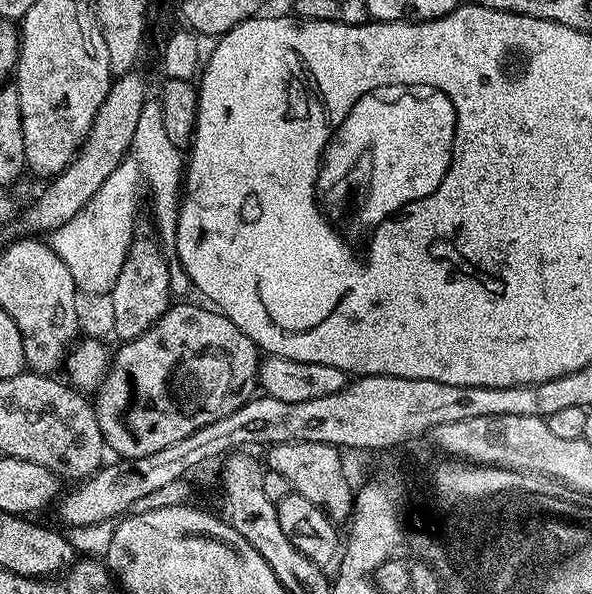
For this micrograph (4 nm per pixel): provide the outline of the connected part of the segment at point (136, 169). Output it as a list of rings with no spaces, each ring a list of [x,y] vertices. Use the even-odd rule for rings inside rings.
[[[157,99],[147,100],[142,107],[133,144],[121,165],[105,179],[105,184],[69,221],[48,234],[47,242],[69,269],[76,290],[91,294],[108,294],[115,287],[117,275],[128,255],[137,233],[135,219],[145,182],[149,187],[157,219],[160,240],[167,245],[176,239],[179,200],[185,179],[185,159],[182,150],[173,145],[165,130],[161,105]]]

